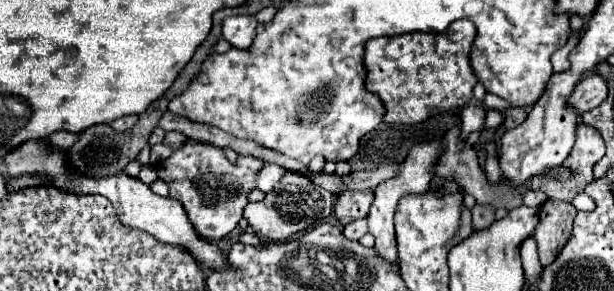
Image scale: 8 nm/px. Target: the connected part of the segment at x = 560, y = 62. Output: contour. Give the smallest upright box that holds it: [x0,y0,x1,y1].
[551,32,581,72]

